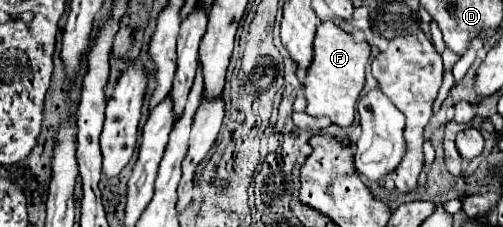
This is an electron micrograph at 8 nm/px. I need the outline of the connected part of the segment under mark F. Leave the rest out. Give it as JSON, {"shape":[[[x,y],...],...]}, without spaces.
{"shape":[[[324,21],[314,39],[314,61],[306,75],[304,97],[308,99],[306,113],[312,117],[328,117],[332,123],[348,129],[354,121],[354,107],[364,89],[364,71],[370,57],[370,43],[356,41],[334,21]]]}

